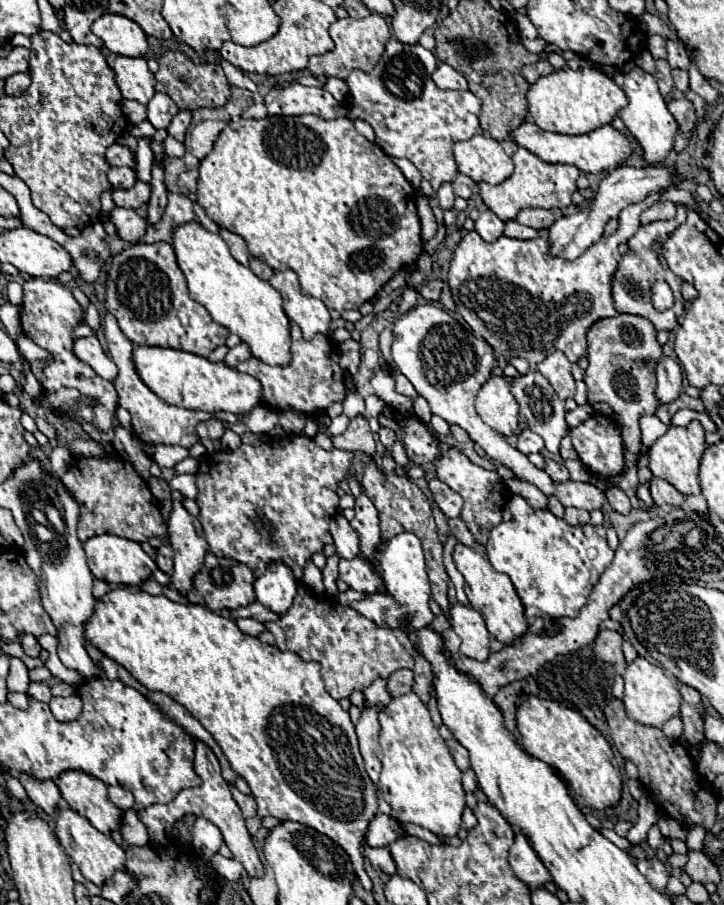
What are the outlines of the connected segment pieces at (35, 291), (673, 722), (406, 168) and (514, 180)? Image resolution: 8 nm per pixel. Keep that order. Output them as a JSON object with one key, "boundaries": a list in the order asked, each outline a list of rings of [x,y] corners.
{"boundaries":[[[[28,277],[24,281],[24,301],[20,309],[22,331],[38,347],[52,353],[52,359],[44,367],[40,401],[46,403],[46,409],[50,409],[54,415],[72,417],[80,423],[90,423],[96,429],[108,433],[114,429],[118,393],[110,381],[104,381],[92,371],[88,363],[74,355],[74,329],[82,321],[84,311],[72,297],[72,291],[68,287],[58,281],[44,281],[40,277]]],[[[672,717],[670,721],[666,721],[662,725],[662,733],[668,739],[680,739],[680,735],[682,735],[682,719],[680,717]]],[[[392,159],[398,167],[400,167],[400,171],[404,173],[404,177],[418,189],[420,187],[420,179],[422,179],[422,175],[420,175],[420,171],[408,161],[408,159]]],[[[524,147],[512,155],[514,173],[500,185],[480,183],[480,197],[486,207],[496,213],[502,221],[510,221],[518,215],[520,209],[526,207],[542,207],[542,209],[564,209],[572,205],[572,193],[576,191],[576,179],[580,177],[580,169],[574,165],[550,165]]]]}

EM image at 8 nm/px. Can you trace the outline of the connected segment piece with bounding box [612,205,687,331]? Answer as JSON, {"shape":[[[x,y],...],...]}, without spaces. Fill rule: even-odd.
{"shape":[[[684,206],[677,207],[677,214],[675,219],[670,219],[670,221],[654,221],[654,223],[648,223],[648,225],[640,225],[640,229],[634,233],[634,237],[628,239],[628,253],[622,255],[620,263],[618,263],[618,269],[614,273],[614,279],[612,279],[612,299],[614,299],[614,307],[618,313],[632,313],[632,315],[640,315],[644,319],[648,319],[656,331],[672,331],[674,325],[678,323],[678,317],[684,313],[684,299],[680,295],[680,285],[682,285],[682,279],[676,277],[662,253],[660,253],[660,243],[664,243],[670,233],[674,233],[674,229],[678,229],[680,224],[683,224],[687,218],[687,209]],[[648,263],[648,265],[646,265]],[[656,279],[662,279],[670,285],[672,293],[674,293],[674,307],[672,309],[666,309],[666,311],[658,311],[654,309],[652,305],[652,283]]]}

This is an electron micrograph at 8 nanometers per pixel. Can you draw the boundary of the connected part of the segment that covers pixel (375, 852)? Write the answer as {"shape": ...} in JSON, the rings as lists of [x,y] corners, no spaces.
{"shape":[[[366,847],[364,855],[370,859],[374,869],[384,871],[386,875],[396,875],[396,863],[394,863],[394,859],[392,859],[392,855],[390,855],[390,851],[386,847],[378,847],[378,849]]]}

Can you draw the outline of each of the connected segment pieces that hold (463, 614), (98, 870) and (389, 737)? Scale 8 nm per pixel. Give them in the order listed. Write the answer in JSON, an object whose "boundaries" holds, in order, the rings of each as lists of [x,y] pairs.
{"boundaries":[[[[454,603],[450,607],[450,625],[462,641],[462,645],[460,645],[462,655],[472,657],[476,661],[488,659],[488,655],[490,655],[490,649],[488,649],[490,633],[486,629],[482,615],[476,609],[466,607],[462,603]]],[[[62,809],[60,815],[58,815],[58,821],[56,821],[56,829],[54,829],[60,845],[64,847],[66,855],[72,857],[72,861],[80,867],[82,875],[92,881],[94,885],[102,887],[118,869],[124,869],[124,863],[126,863],[126,853],[120,845],[114,843],[112,837],[100,833],[98,829],[94,829],[90,825],[90,821],[82,815],[78,815],[76,811],[72,809]]],[[[416,693],[394,697],[380,715],[380,727],[380,791],[392,807],[392,817],[420,825],[442,837],[456,837],[466,807],[462,771],[456,767],[446,741],[432,723],[428,707]]]]}

